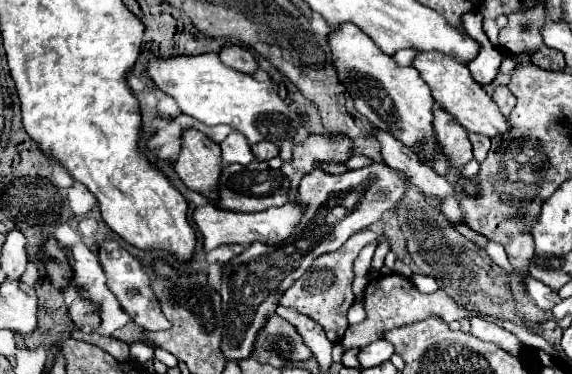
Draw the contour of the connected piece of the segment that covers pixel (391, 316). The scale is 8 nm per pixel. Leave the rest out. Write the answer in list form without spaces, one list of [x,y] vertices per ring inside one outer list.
[[[391,272],[387,276],[377,276],[373,278],[367,288],[365,288],[365,312],[367,318],[361,324],[349,326],[349,330],[345,332],[341,346],[343,348],[361,348],[371,344],[373,340],[379,340],[387,330],[391,328],[399,328],[399,326],[409,326],[411,322],[419,322],[425,320],[429,316],[441,316],[445,322],[453,322],[453,320],[463,320],[463,318],[471,318],[471,310],[461,308],[449,294],[445,294],[443,290],[437,290],[433,294],[423,294],[419,292],[413,282],[409,278],[403,278],[397,272]]]

